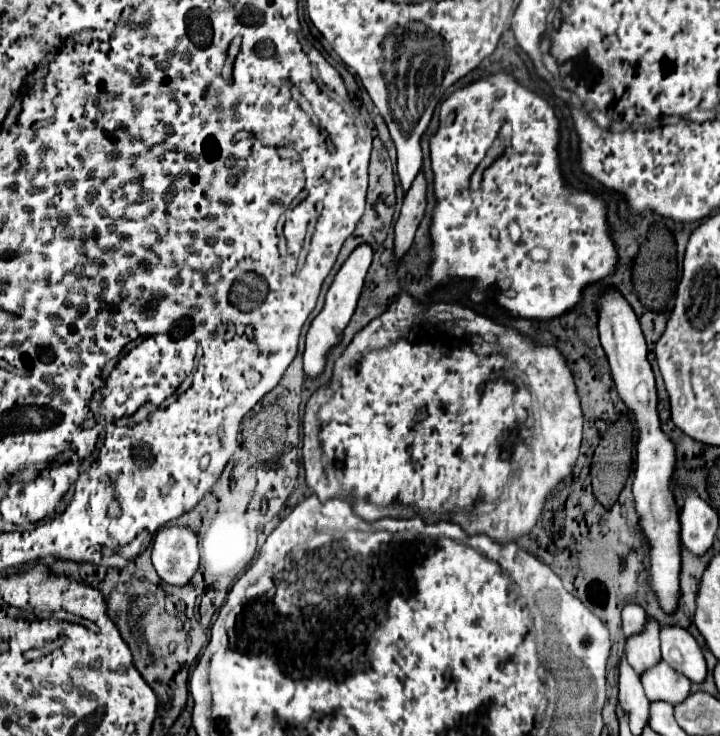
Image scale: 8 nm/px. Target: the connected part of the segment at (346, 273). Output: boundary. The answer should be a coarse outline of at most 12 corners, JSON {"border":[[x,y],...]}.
{"border":[[362,244],[336,274],[306,334],[304,374],[316,378],[340,344],[372,248]]}

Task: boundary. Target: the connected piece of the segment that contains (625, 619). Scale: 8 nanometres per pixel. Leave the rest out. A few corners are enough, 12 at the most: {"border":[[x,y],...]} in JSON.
{"border":[[638,604],[622,610],[622,628],[626,638],[644,630],[646,612]]}

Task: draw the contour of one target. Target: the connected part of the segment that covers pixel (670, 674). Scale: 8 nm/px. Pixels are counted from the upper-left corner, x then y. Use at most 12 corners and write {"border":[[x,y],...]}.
{"border":[[666,662],[646,670],[642,686],[650,702],[678,706],[692,682]]}

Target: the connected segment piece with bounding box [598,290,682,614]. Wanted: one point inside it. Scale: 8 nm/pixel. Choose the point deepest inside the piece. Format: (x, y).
(620, 334)

